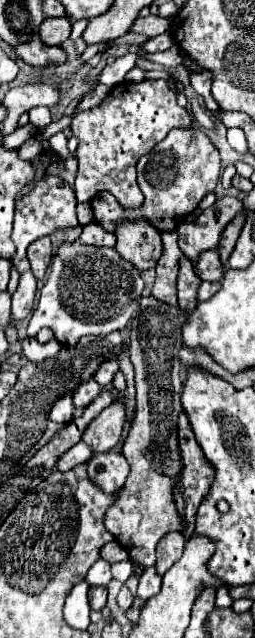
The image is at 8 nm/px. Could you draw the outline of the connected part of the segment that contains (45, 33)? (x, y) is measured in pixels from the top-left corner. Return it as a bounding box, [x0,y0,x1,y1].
[40,17,70,45]

